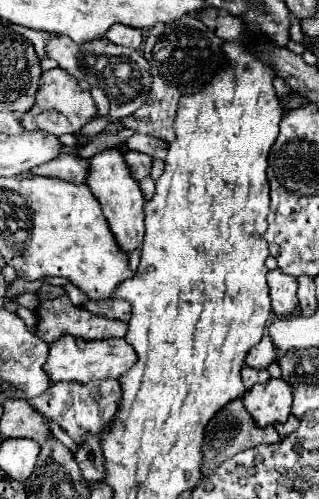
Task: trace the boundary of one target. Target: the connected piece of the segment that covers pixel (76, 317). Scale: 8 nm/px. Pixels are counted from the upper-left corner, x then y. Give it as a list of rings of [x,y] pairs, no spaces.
[[[60,296],[60,298],[54,298],[54,300],[40,302],[40,306],[36,308],[36,316],[38,316],[36,334],[50,344],[56,342],[62,334],[70,334],[70,336],[82,338],[82,340],[104,340],[104,338],[124,338],[126,330],[128,330],[128,326],[120,320],[96,316],[96,314],[88,312],[86,308],[74,306],[68,296]]]

